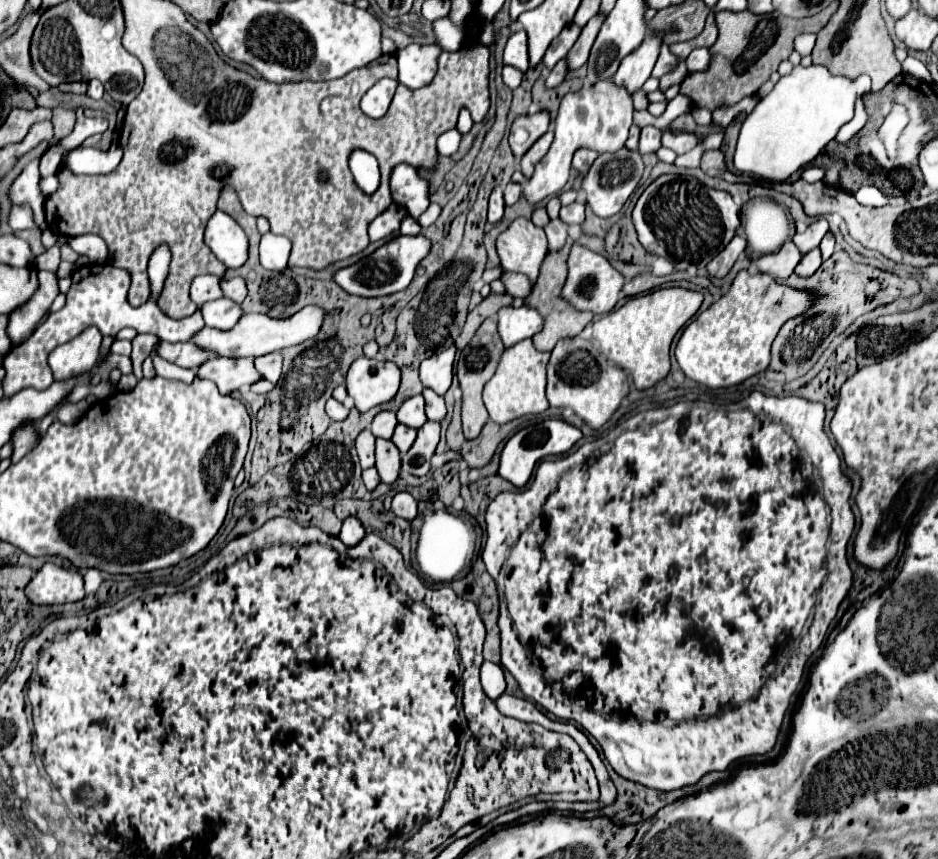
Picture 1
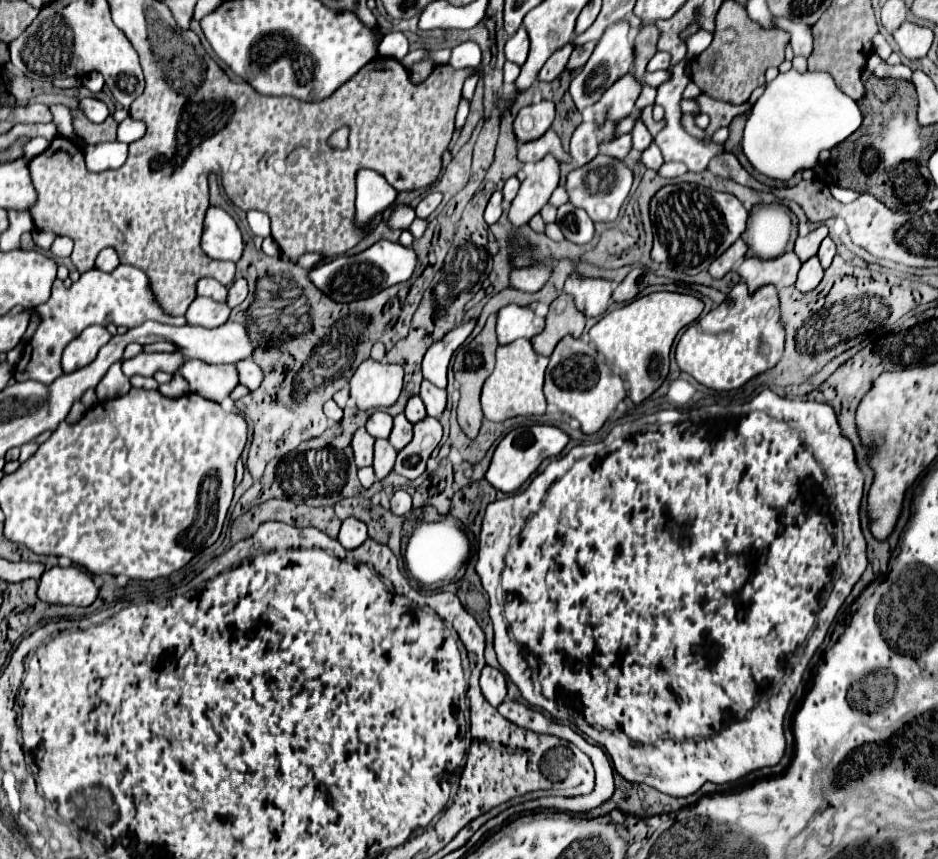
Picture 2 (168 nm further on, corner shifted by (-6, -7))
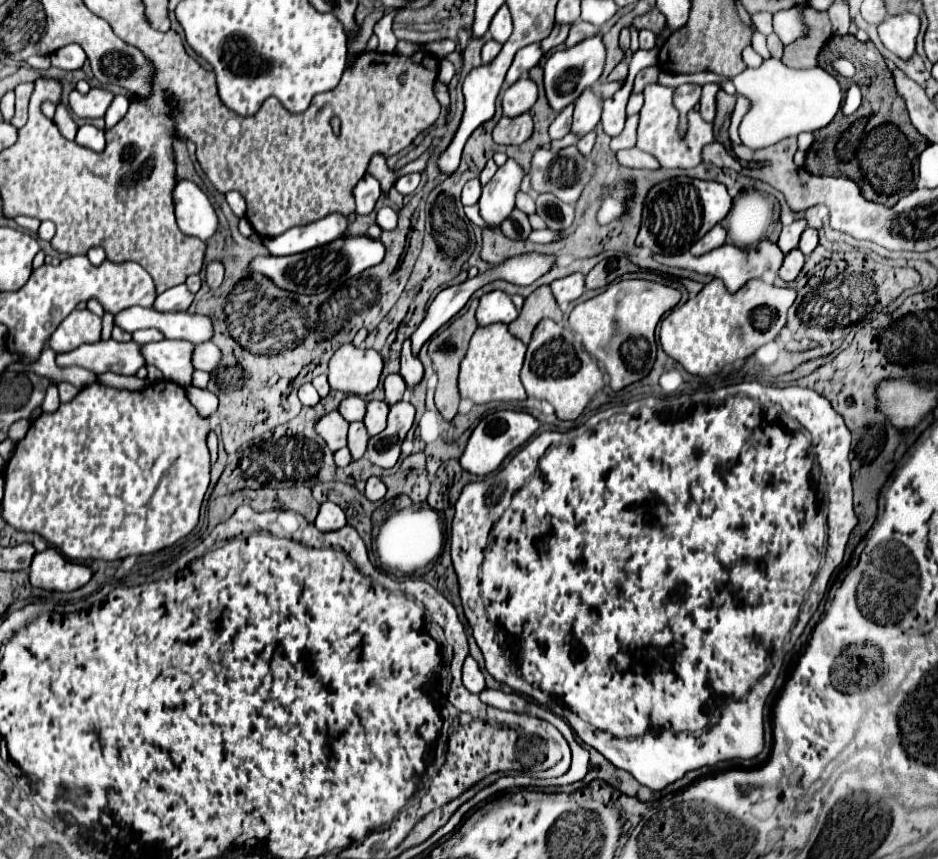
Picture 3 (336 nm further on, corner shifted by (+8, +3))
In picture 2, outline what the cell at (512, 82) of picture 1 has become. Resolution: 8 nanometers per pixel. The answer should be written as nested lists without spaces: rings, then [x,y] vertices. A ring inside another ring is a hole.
[[[507,61],[505,63],[505,69],[503,69],[503,77],[505,77],[505,85],[509,87],[509,85],[515,85],[515,77],[519,77],[519,65],[515,65],[515,63],[511,63],[511,61]]]

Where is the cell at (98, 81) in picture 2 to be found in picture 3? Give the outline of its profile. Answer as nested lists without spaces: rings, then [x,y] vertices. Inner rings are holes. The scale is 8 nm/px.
[[[71,43],[67,47],[61,47],[61,51],[55,51],[49,59],[51,59],[53,67],[75,71],[75,69],[83,67],[83,63],[85,63],[85,51],[77,43]]]

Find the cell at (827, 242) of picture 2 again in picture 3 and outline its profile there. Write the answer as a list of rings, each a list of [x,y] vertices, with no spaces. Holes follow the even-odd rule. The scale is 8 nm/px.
[[[807,227],[805,231],[803,231],[803,235],[801,235],[801,241],[799,241],[799,249],[803,251],[803,255],[809,255],[815,247],[819,245],[819,237],[817,237],[817,231],[815,229],[811,229],[811,227]]]

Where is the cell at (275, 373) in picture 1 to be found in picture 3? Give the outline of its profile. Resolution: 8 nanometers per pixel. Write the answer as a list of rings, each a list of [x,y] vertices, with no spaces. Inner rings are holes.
[[[199,343],[193,349],[193,367],[213,373],[221,363],[221,351],[217,349],[215,343]]]

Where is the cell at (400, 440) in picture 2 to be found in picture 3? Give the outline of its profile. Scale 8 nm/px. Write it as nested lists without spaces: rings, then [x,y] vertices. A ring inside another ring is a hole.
[[[367,401],[367,413],[365,413],[363,423],[365,423],[369,435],[377,435],[385,429],[387,411],[389,411],[389,407],[383,401]]]

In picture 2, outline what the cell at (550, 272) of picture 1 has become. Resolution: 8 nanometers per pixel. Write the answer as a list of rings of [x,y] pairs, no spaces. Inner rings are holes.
[[[563,293],[559,295],[551,307],[549,307],[549,313],[547,313],[547,325],[545,329],[531,339],[533,343],[533,349],[539,353],[539,355],[551,355],[555,345],[565,337],[565,335],[571,335],[571,337],[581,337],[583,329],[585,329],[585,323],[587,319],[583,317],[583,313],[579,313],[575,309],[575,301],[571,295]]]

